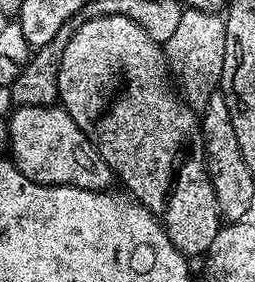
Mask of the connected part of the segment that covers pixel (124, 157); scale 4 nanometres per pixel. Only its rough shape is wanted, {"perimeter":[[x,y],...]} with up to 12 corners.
{"perimeter":[[88,20],[58,100],[178,251],[221,230],[201,121],[136,20]]}

